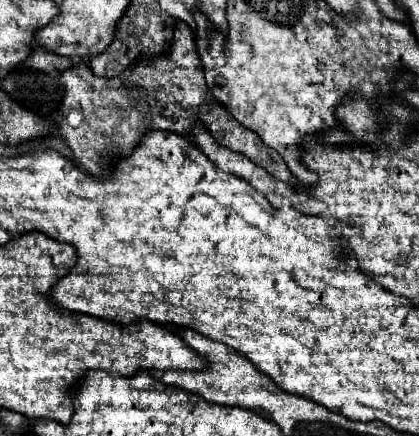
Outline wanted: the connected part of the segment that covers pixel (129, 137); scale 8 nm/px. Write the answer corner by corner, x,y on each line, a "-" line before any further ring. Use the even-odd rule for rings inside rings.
185,22
175,24
173,42
167,54
159,54
151,60
137,60
135,66
129,66
123,74
117,76
117,80
95,76
85,62
77,62
71,70
61,72
61,84
63,102
57,110
61,138
71,148
75,162
91,174
99,174
101,154
109,150
129,154
149,128
189,134
195,118
199,118
215,138
219,136
217,142
221,146
249,156
271,176
297,184
281,156
263,140
259,140
255,132
243,128
213,98
205,82
205,72
195,48
193,32
-
117,124
121,124
121,128
117,128

